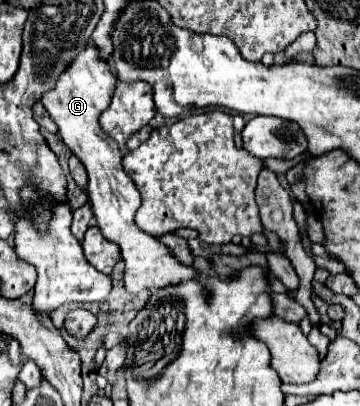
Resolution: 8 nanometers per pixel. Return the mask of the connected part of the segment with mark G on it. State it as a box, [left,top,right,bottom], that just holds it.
[40,42,196,294]

